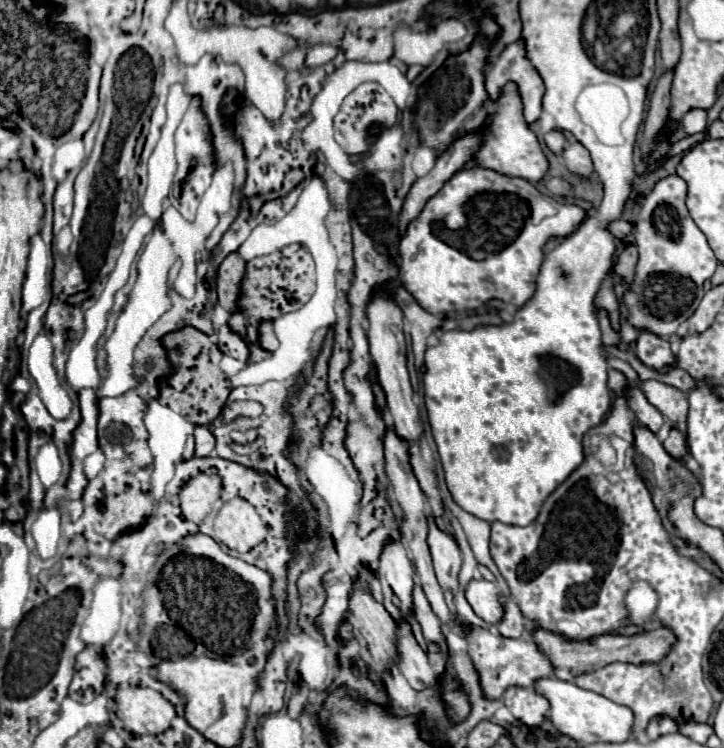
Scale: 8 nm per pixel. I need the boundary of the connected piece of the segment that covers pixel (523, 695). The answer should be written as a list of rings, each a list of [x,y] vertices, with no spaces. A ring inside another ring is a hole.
[[[516,685],[506,689],[502,699],[504,699],[506,707],[512,711],[512,715],[532,729],[542,725],[548,709],[550,709],[550,703],[544,695],[536,693],[534,689],[518,689]]]

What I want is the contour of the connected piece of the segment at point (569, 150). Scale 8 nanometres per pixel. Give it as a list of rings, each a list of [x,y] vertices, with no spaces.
[[[578,141],[568,143],[568,147],[564,149],[562,157],[564,157],[564,163],[566,163],[566,167],[568,167],[570,173],[580,175],[580,177],[584,177],[584,179],[592,179],[594,169],[592,169],[590,153],[588,153]]]

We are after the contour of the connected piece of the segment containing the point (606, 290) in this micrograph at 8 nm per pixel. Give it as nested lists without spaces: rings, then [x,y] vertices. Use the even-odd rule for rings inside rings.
[[[612,273],[602,281],[602,287],[600,287],[594,303],[596,303],[596,309],[606,309],[610,313],[612,327],[620,329],[620,325],[618,325],[618,301],[614,295],[614,275]]]

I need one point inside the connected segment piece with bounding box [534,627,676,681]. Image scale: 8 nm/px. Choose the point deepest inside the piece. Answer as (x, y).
(570, 658)

